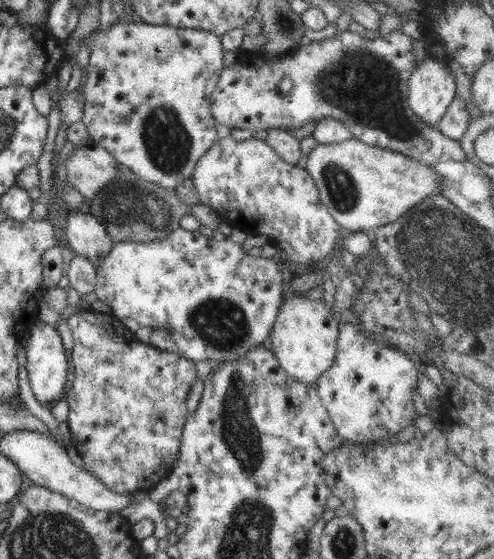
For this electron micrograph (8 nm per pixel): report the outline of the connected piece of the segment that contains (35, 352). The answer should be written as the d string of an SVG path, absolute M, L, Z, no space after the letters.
M43 321L36 322L28 334L29 340L26 345L27 363L26 369L29 377L29 383L34 393L35 399L41 405L49 406L53 401L62 399L63 389L66 388L67 375L69 375L69 361L63 348L63 341L59 336L55 326L51 326Z

